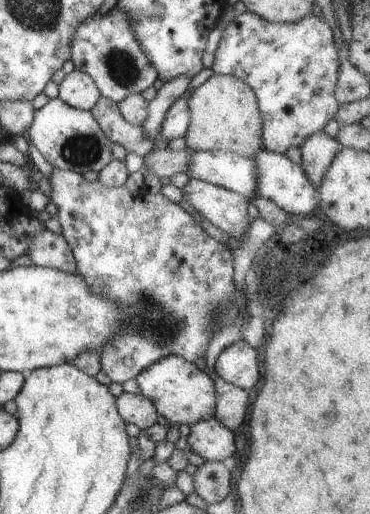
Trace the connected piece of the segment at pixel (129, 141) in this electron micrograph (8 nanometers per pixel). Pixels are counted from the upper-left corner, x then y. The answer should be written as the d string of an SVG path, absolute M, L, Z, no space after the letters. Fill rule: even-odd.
M100 96L90 112L110 141L121 145L127 154L136 153L144 157L153 151L157 140L161 139L160 136L147 137L143 127L129 123L121 115L119 105L106 97Z

